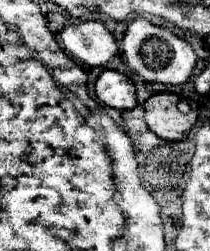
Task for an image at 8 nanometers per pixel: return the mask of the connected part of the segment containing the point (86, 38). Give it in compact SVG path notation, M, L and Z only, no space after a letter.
M100 20L68 24L60 32L60 40L70 56L82 60L88 66L106 66L118 52L114 36Z

